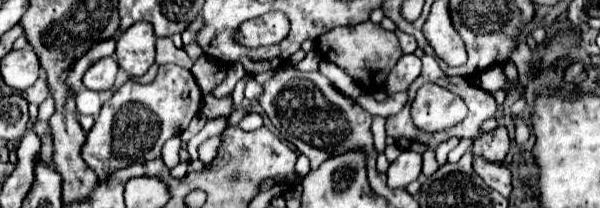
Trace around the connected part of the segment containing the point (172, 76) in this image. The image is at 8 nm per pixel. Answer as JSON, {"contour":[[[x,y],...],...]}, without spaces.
{"contour":[[[161,65],[155,81],[149,85],[125,81],[113,97],[103,103],[95,125],[87,133],[87,141],[81,149],[83,161],[95,171],[97,181],[105,183],[113,171],[125,169],[129,161],[159,159],[165,141],[181,135],[191,115],[199,113],[201,99],[203,93],[195,77],[179,65]]]}

